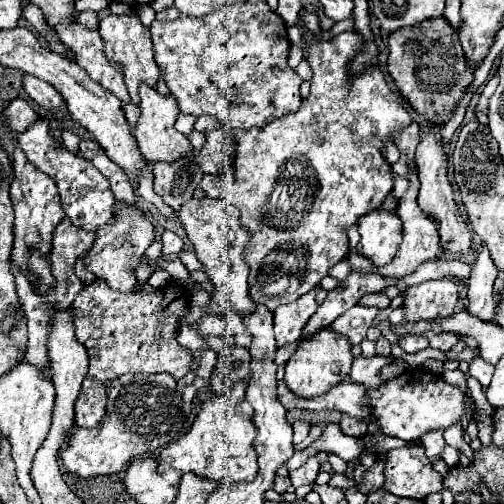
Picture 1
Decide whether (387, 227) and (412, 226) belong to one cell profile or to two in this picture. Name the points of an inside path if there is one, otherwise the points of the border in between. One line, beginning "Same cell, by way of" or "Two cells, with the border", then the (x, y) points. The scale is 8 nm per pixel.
Two cells, with the border (356, 249), (363, 258), (372, 262), (373, 266), (386, 266), (391, 262), (402, 240), (402, 222), (399, 216), (397, 216), (396, 211)

